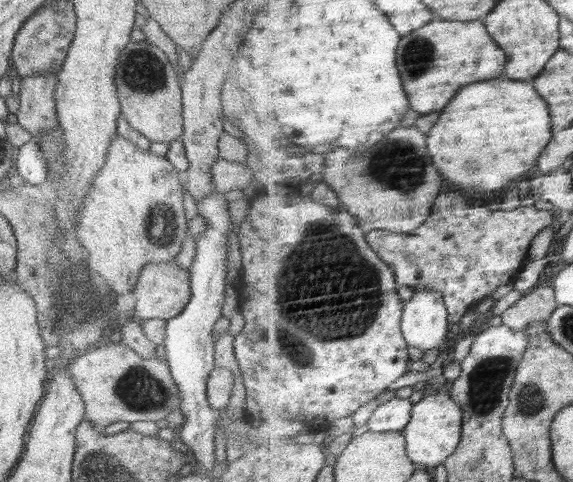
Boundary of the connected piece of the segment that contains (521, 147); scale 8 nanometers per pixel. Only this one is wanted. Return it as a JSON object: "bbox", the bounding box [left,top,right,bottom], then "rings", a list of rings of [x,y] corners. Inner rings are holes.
{"bbox":[428,76,554,190],"rings":[[[506,76],[462,88],[428,138],[436,166],[458,184],[474,186],[478,174],[484,172],[486,190],[510,186],[539,166],[540,157],[554,140],[551,105],[536,90],[535,82]]]}

